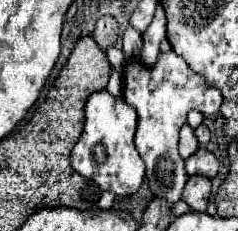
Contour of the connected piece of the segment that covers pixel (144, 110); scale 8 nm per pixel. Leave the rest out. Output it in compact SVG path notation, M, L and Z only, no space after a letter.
M173 51L161 53L153 69L143 67L137 61L129 61L123 75L123 99L127 105L131 105L139 115L139 127L135 135L135 147L145 161L145 177L149 183L149 189L155 197L161 197L173 207L181 199L181 191L189 179L185 173L183 157L179 155L177 143L179 143L179 131L187 119L187 113L191 109L205 111L205 113L217 113L221 107L221 93L213 87L209 87L203 77L195 75L187 63Z

